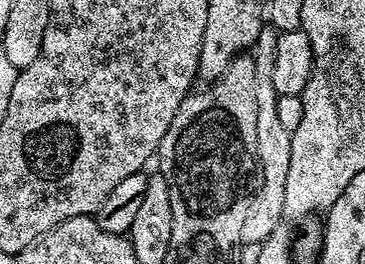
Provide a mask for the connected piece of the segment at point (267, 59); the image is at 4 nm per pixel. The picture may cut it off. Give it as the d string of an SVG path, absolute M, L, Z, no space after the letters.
M265 25L260 31L260 36L256 38L254 48L254 58L256 61L256 92L258 93L258 153L257 160L262 164L262 179L264 184L259 184L254 195L254 213L246 217L244 226L243 242L259 245L270 237L270 233L282 221L282 209L286 205L286 181L288 170L290 169L290 151L292 149L292 132L282 125L278 115L277 93L274 87L274 57L276 56L276 36L277 32L271 26Z

